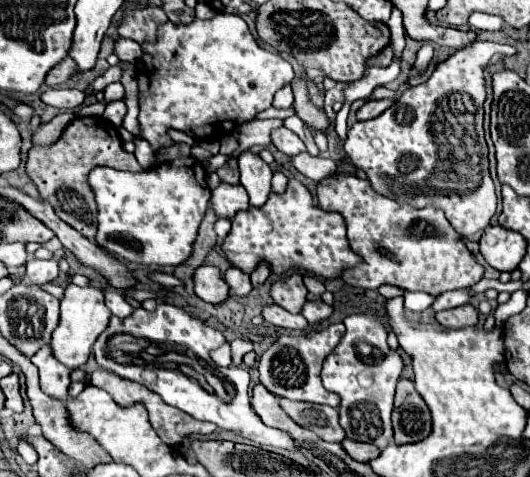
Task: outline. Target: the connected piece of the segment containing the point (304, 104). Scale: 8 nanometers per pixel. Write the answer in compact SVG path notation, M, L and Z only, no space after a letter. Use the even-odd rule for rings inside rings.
M296 77L292 81L292 91L294 91L294 109L296 109L296 115L312 129L312 131L322 131L326 133L326 129L330 127L330 119L328 115L324 113L324 109L316 107L310 99L310 93L308 93L308 85L306 85L306 77Z

